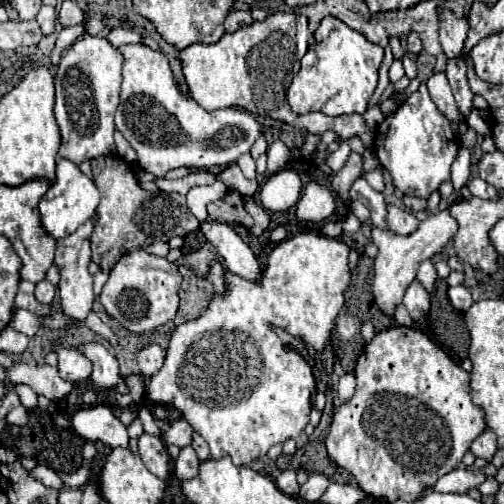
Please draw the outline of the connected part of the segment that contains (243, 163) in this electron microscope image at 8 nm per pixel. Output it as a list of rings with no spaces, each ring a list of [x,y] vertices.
[[[250,152],[242,154],[236,164],[240,166],[240,170],[242,170],[242,174],[244,174],[246,178],[256,178],[256,162],[254,162],[254,158],[252,158]]]

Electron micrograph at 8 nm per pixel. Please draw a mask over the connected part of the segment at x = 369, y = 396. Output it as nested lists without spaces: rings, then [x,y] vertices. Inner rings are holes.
[[[394,326],[394,328],[388,328],[388,330],[382,330],[378,332],[372,342],[364,348],[364,352],[360,354],[358,362],[356,362],[356,392],[354,396],[350,398],[350,402],[342,404],[334,418],[332,418],[332,424],[330,424],[330,432],[326,436],[326,450],[328,450],[328,456],[338,464],[342,466],[344,470],[348,470],[356,482],[362,486],[362,490],[366,490],[368,494],[372,494],[374,498],[384,498],[388,502],[394,502],[398,498],[406,500],[406,502],[414,502],[426,488],[430,488],[432,484],[436,484],[436,480],[444,474],[448,474],[450,470],[454,470],[462,456],[470,450],[470,444],[486,430],[486,422],[484,422],[484,412],[472,402],[470,394],[468,394],[468,372],[462,370],[442,348],[438,348],[424,332],[416,330],[416,328],[406,328],[406,326]]]

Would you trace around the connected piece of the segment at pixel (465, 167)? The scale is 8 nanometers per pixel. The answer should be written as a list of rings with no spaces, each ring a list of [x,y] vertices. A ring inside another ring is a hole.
[[[460,146],[458,156],[452,164],[452,184],[454,184],[454,188],[466,186],[468,178],[470,178],[470,150]]]

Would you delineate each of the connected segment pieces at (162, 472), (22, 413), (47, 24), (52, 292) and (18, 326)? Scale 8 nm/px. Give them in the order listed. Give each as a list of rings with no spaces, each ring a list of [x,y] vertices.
[[[142,434],[138,440],[138,452],[140,458],[144,462],[144,466],[158,478],[166,478],[168,476],[168,450],[166,444],[160,436],[152,436],[152,434]]]
[[[16,406],[12,408],[8,414],[6,414],[6,422],[8,424],[16,424],[16,426],[22,426],[28,422],[28,412],[24,406]]]
[[[42,6],[36,14],[36,22],[40,24],[44,36],[52,34],[54,32],[54,24],[56,24],[56,10],[54,6]]]
[[[42,280],[42,282],[38,282],[36,284],[36,298],[38,298],[38,302],[42,302],[42,304],[52,304],[52,300],[54,300],[54,296],[56,296],[56,286],[52,284],[52,282],[48,282],[48,280]]]
[[[16,310],[14,316],[12,316],[10,326],[12,326],[14,330],[26,334],[28,338],[32,338],[32,336],[38,332],[38,328],[40,328],[38,318],[36,318],[32,312],[28,312],[28,310]]]

